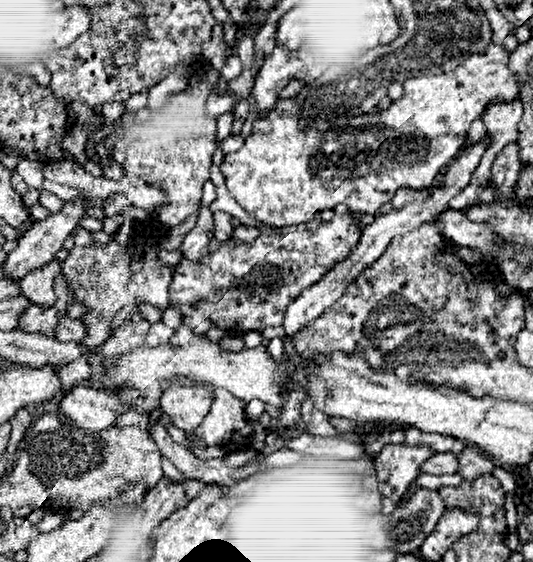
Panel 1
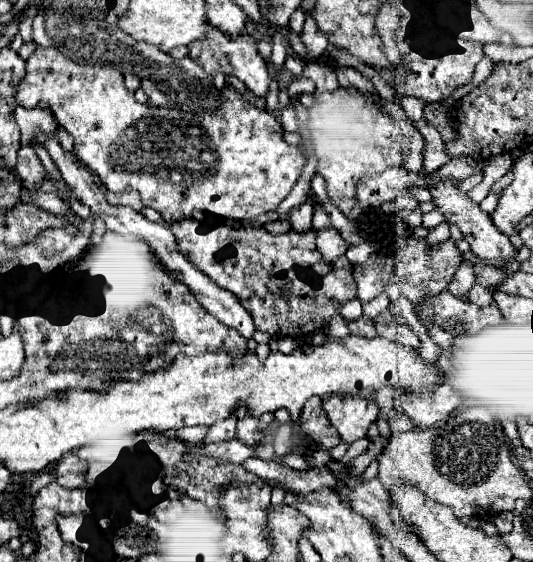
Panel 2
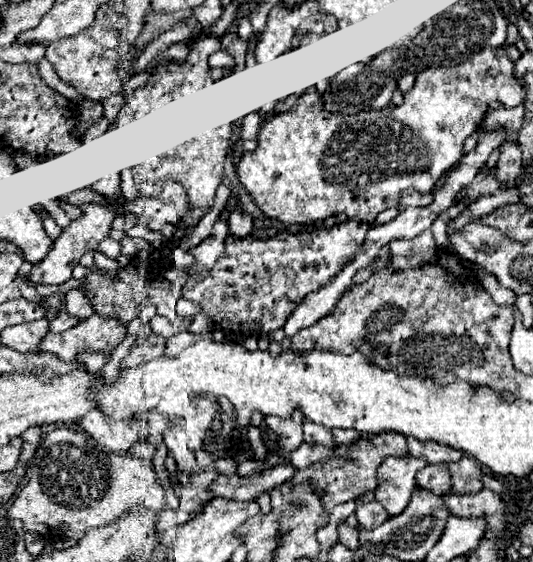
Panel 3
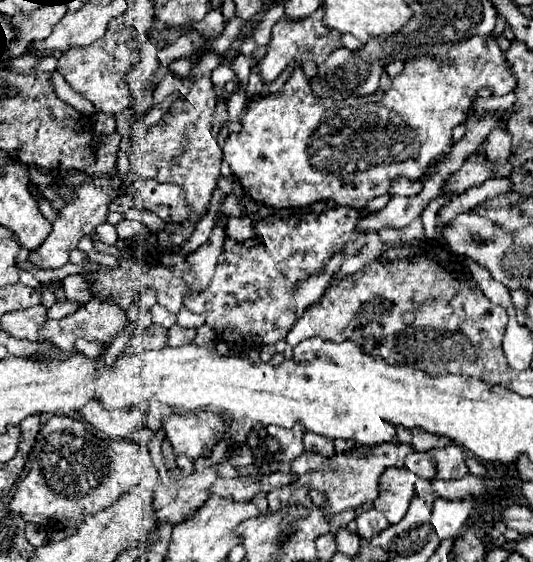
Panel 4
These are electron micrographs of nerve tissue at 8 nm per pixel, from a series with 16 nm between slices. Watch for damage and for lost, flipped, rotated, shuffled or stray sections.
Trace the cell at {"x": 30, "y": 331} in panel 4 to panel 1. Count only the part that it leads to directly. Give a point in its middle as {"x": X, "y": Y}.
{"x": 3, "y": 315}

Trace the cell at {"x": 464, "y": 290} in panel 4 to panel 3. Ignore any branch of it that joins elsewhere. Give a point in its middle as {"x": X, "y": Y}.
{"x": 411, "y": 314}

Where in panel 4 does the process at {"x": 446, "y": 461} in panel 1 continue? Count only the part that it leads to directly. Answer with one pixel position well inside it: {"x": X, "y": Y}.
{"x": 422, "y": 464}

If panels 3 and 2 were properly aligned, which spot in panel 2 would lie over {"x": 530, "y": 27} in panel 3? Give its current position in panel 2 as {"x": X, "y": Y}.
{"x": 7, "y": 26}

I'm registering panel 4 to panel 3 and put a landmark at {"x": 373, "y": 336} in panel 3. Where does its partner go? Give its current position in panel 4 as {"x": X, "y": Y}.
{"x": 363, "y": 327}

